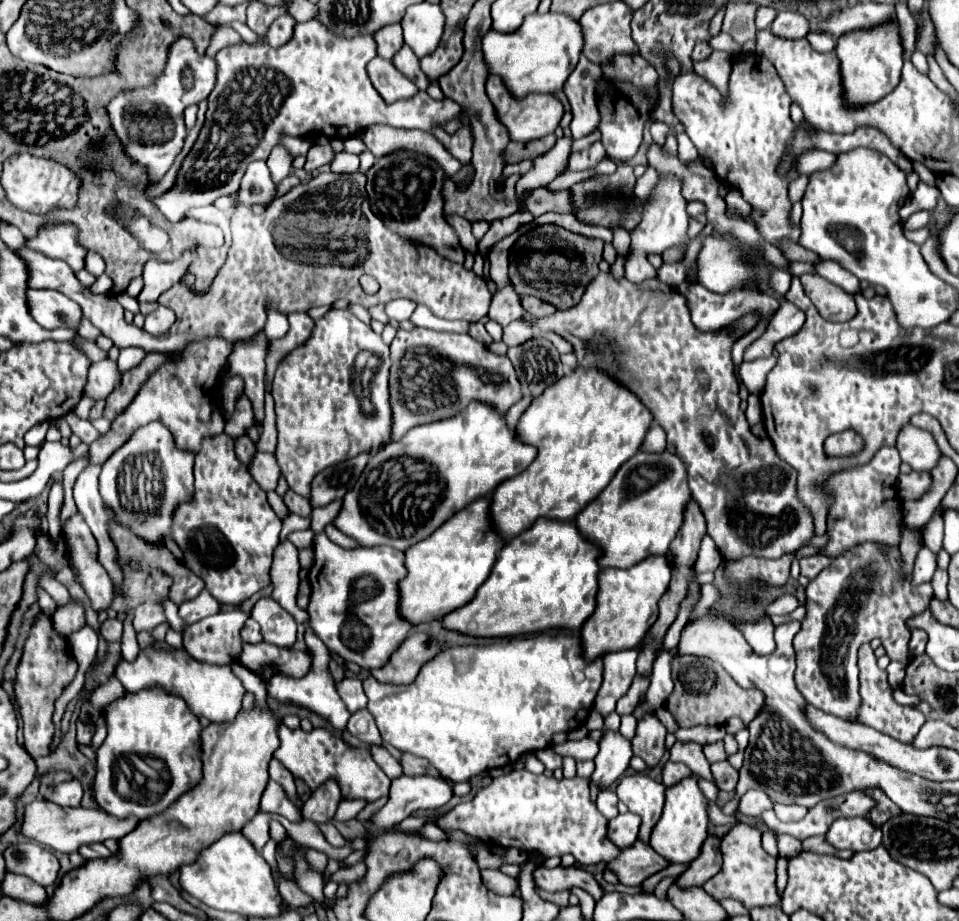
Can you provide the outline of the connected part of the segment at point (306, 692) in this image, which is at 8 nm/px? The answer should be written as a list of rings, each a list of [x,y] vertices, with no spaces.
[[[306,630],[306,646],[314,652],[314,664],[310,668],[310,672],[304,676],[304,678],[286,678],[286,676],[272,676],[270,682],[266,684],[268,688],[268,694],[274,698],[274,700],[280,700],[280,702],[290,702],[290,704],[296,704],[300,708],[306,708],[318,716],[322,716],[324,720],[330,722],[330,726],[338,732],[344,732],[346,730],[346,722],[350,718],[348,710],[344,708],[344,702],[340,700],[340,696],[336,694],[336,688],[334,688],[334,680],[328,672],[328,662],[330,662],[330,650],[324,648],[324,644],[320,642],[318,636],[314,636],[312,632]]]

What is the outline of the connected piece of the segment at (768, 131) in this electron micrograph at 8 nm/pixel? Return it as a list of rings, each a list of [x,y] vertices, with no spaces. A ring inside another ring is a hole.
[[[742,54],[738,58],[738,62],[732,66],[726,96],[718,94],[716,88],[708,84],[704,78],[700,78],[696,72],[678,76],[672,90],[674,90],[672,96],[674,114],[686,126],[686,134],[690,136],[690,140],[694,142],[694,146],[702,156],[712,158],[716,176],[736,186],[742,192],[744,200],[752,204],[754,212],[750,214],[750,218],[758,224],[758,232],[770,244],[776,244],[776,240],[780,238],[798,242],[800,236],[800,228],[792,226],[788,220],[792,204],[786,192],[788,182],[794,180],[798,174],[794,168],[790,170],[788,180],[780,180],[776,174],[776,166],[780,162],[780,156],[784,154],[786,142],[792,144],[794,156],[804,148],[812,148],[812,144],[832,154],[840,154],[864,146],[886,154],[904,172],[912,170],[910,160],[898,148],[894,148],[890,140],[876,128],[858,128],[852,134],[832,134],[818,130],[814,134],[814,140],[806,136],[804,128],[796,132],[790,120],[790,96],[786,94],[780,76],[764,56]]]

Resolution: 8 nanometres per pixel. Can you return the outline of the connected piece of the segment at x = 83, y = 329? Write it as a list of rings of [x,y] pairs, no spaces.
[[[82,320],[82,326],[80,326],[80,330],[78,330],[78,334],[82,336],[82,338],[86,338],[86,340],[90,340],[90,342],[96,342],[96,338],[102,334],[94,324],[90,324],[90,320]]]

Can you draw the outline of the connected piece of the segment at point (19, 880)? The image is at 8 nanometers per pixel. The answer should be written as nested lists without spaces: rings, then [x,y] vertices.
[[[6,872],[2,890],[6,896],[18,898],[30,904],[42,904],[48,898],[46,890],[40,884],[36,884],[34,880],[28,880],[28,876],[16,876],[16,872]]]

